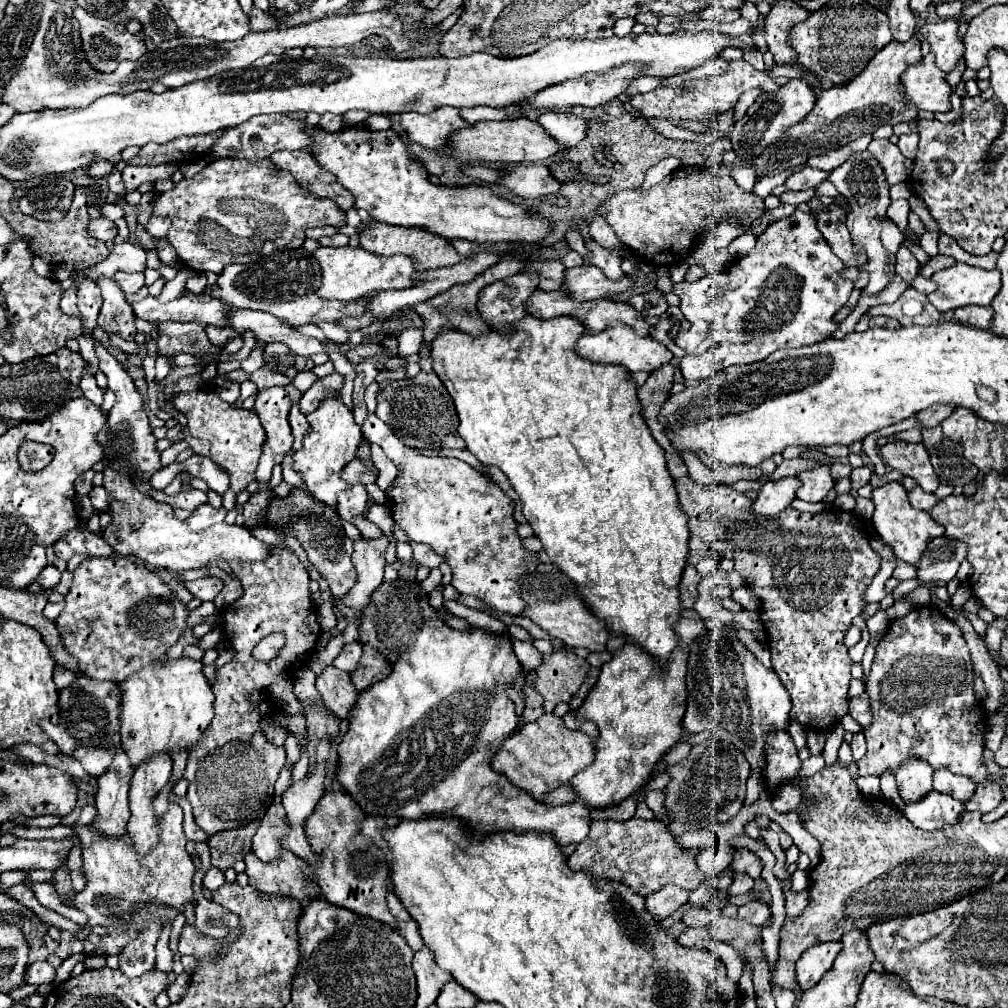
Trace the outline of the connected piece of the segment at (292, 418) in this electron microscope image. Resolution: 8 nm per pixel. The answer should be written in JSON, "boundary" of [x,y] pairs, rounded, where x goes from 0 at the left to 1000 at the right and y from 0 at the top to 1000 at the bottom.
{"boundary":[[[291,401],[291,405],[289,405],[289,409],[287,409],[287,421],[289,421],[289,425],[291,425],[291,433],[293,433],[293,446],[297,446],[299,442],[299,437],[301,437],[301,433],[303,433],[303,429],[305,429],[305,425],[307,425],[307,421],[305,421],[305,415],[303,415],[303,411],[299,411],[299,407],[297,407],[297,403],[295,401]]]}

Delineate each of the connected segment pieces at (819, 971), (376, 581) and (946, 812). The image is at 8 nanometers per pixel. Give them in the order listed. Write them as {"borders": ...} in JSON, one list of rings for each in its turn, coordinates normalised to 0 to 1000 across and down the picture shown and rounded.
{"borders":[[[[834,935],[824,937],[811,937],[797,944],[797,948],[791,952],[791,972],[795,982],[807,980],[814,968],[826,958],[826,952],[834,944]]],[[[384,532],[352,536],[350,560],[356,573],[354,573],[354,579],[348,583],[348,587],[338,593],[342,601],[352,603],[354,607],[358,607],[364,601],[368,587],[380,577],[384,540],[386,540]]],[[[922,786],[916,794],[898,798],[896,804],[900,813],[914,823],[932,823],[936,819],[949,817],[955,806],[955,796],[932,786]]]]}

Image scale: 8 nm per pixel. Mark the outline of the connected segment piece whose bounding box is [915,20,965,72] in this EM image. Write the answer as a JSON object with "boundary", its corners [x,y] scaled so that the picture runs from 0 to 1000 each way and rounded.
{"boundary":[[[947,20],[916,24],[908,32],[908,38],[910,36],[916,36],[922,42],[924,52],[930,56],[932,67],[938,71],[945,69],[951,62],[951,56],[957,52],[957,44],[949,38],[949,22]]]}

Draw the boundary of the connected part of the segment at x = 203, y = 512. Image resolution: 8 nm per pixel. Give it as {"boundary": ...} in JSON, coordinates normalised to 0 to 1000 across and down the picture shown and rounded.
{"boundary":[[[201,500],[195,506],[191,506],[191,512],[186,514],[186,520],[189,526],[197,526],[197,524],[205,524],[215,518],[221,518],[223,512],[225,512],[225,506],[221,502],[211,504],[209,500]]]}

